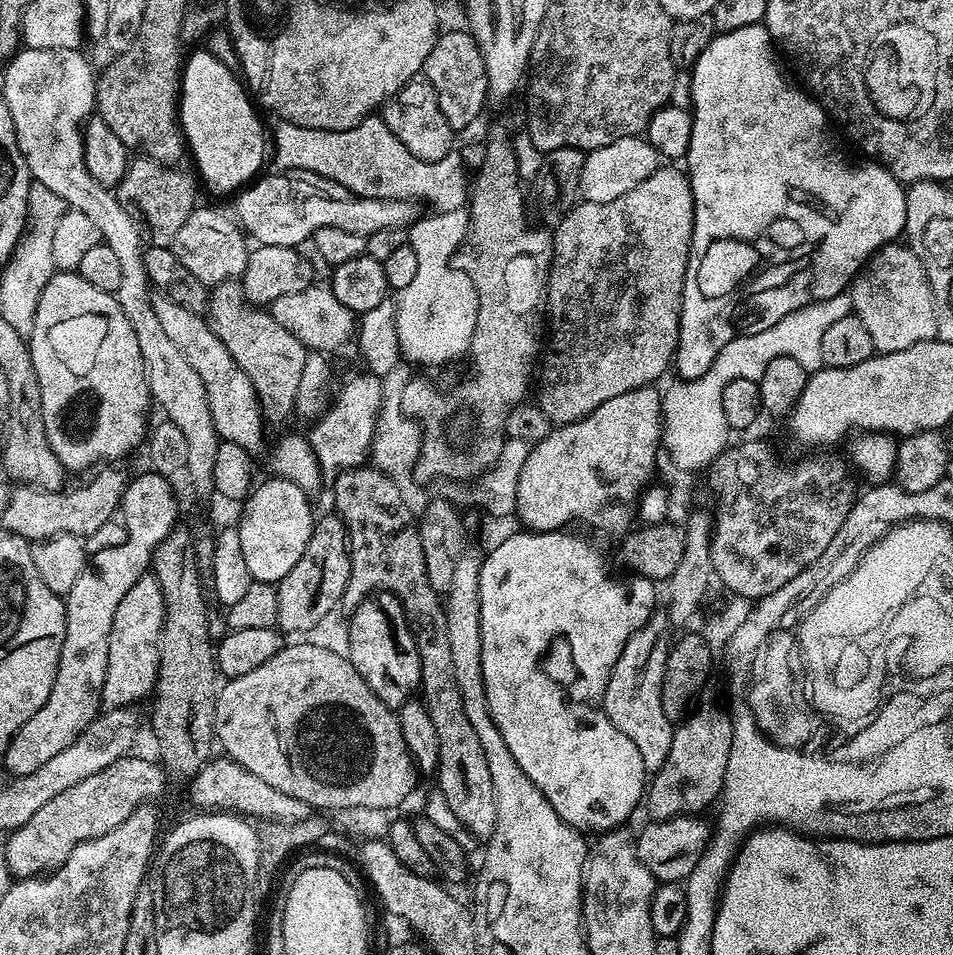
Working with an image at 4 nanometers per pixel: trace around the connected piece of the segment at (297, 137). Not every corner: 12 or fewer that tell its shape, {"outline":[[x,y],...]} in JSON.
{"outline":[[377,115],[346,131],[284,121],[277,171],[356,196],[463,207],[459,151],[426,163]]}

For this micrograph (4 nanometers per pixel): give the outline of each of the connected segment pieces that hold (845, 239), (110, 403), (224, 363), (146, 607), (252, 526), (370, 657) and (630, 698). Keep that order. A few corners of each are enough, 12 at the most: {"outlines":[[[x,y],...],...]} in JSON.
{"outlines":[[[763,23],[692,65],[674,372],[841,295],[905,185]],[[57,270],[30,347],[65,470],[145,443],[148,379],[113,293]],[[152,297],[223,442],[255,450],[256,391],[201,313]],[[145,574],[110,626],[103,707],[132,708],[156,686],[162,586]],[[294,482],[257,483],[238,527],[253,581],[275,585],[314,523]],[[392,592],[351,613],[346,655],[386,707],[420,688],[416,639]],[[668,613],[629,635],[604,717],[654,774],[674,724],[662,710]]]}

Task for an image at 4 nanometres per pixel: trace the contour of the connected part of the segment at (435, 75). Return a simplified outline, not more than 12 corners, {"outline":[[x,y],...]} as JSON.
{"outline":[[444,30],[424,63],[454,130],[489,103],[472,33]]}

